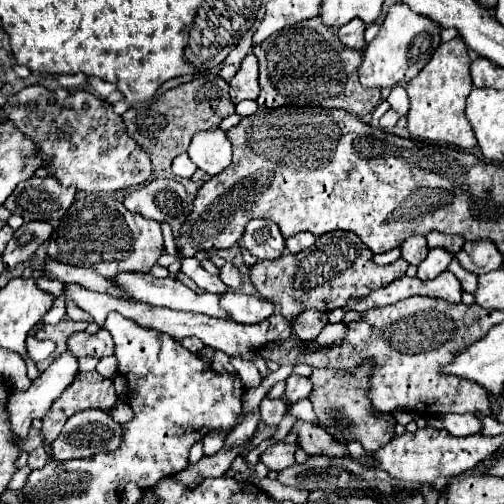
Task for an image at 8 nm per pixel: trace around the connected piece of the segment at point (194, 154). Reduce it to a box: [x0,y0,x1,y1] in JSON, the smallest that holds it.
[187,130,231,176]

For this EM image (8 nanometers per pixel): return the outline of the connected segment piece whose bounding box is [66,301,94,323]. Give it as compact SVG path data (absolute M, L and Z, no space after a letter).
M66 301L67 304L67 315L75 321L86 321L88 323L93 322L93 318L87 314L85 311L83 311L82 309L80 309L78 306L76 306L75 304L69 304L69 302L72 301Z

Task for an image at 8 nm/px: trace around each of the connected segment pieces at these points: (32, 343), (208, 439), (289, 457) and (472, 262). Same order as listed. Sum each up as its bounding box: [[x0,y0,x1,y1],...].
[[26,337,55,362],[203,432,227,456],[260,444,299,472],[457,240,503,276]]

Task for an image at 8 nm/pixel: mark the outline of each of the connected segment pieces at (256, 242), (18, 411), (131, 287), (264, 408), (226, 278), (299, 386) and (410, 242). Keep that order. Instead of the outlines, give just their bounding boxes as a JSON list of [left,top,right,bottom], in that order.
[[239,218,285,260],[7,352,79,440],[117,274,229,320],[259,396,287,426],[219,262,241,290],[285,374,313,404],[399,236,429,266]]

